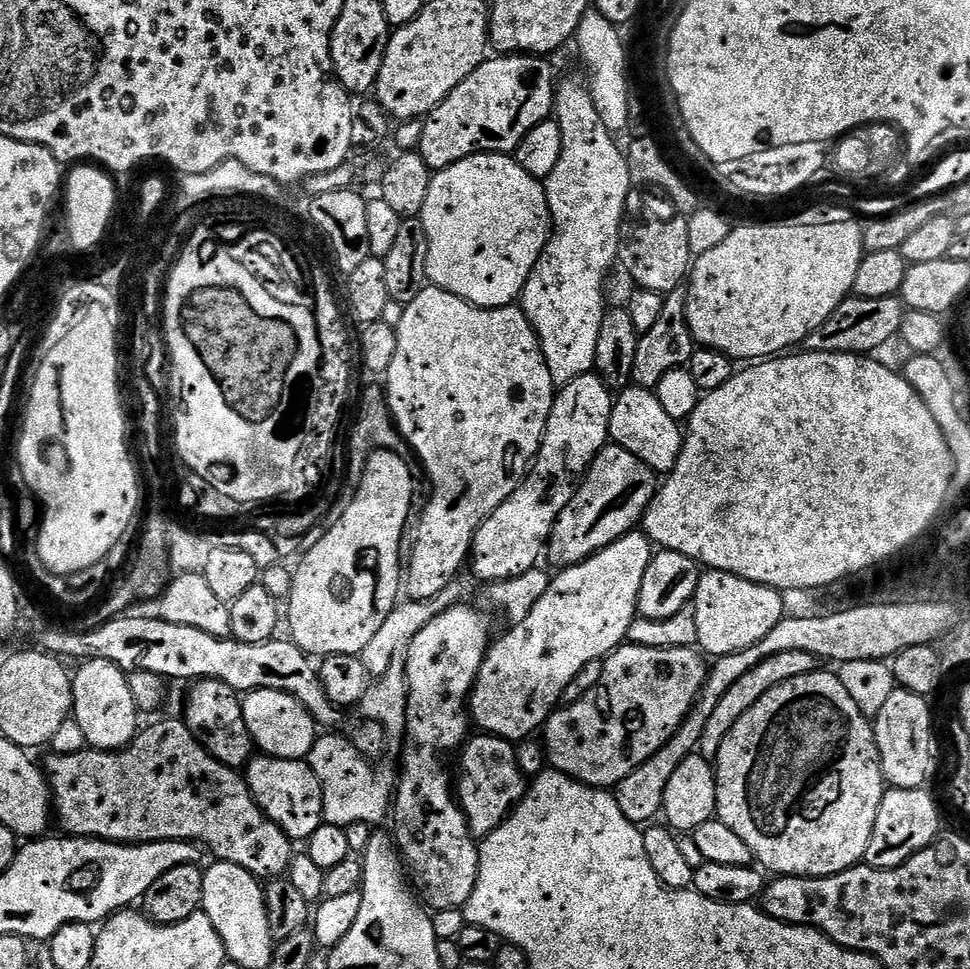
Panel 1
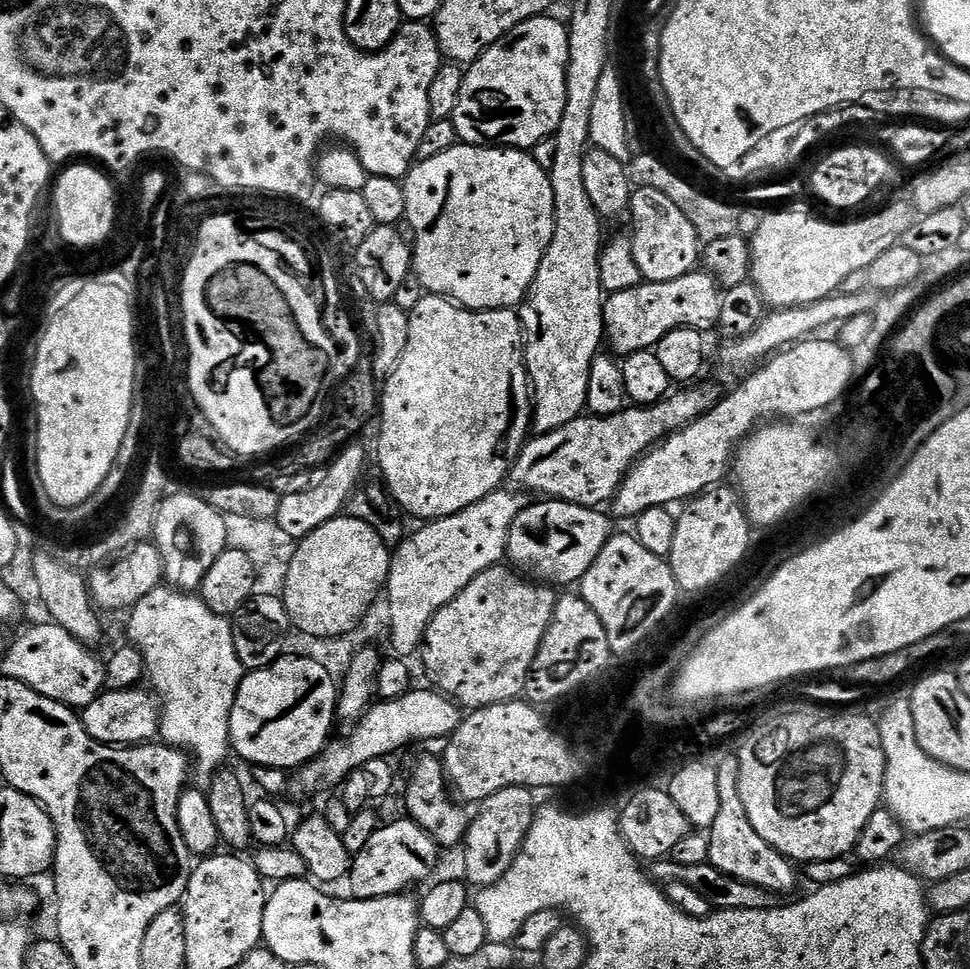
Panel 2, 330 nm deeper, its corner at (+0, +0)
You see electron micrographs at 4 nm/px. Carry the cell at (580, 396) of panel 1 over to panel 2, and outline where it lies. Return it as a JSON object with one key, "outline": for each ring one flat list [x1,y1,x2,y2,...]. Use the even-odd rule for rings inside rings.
{"outline":[[697,270,682,278,674,278,674,282,654,282,653,284,641,282,638,286,634,286,634,290,611,293,604,301,604,335,607,347,612,347,611,351,617,357,623,358,635,352,655,349,656,343,666,338,670,330,693,328,705,334,711,333,711,328,713,331,720,323,721,295,722,288,717,277,705,270]]}

